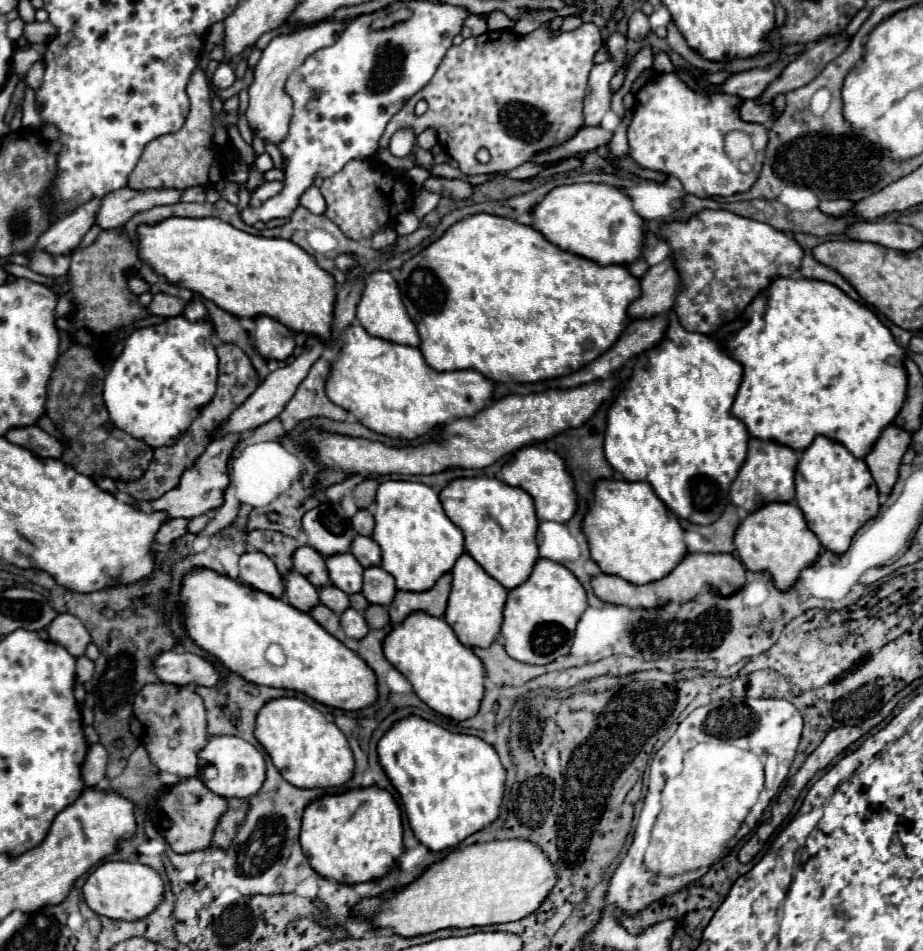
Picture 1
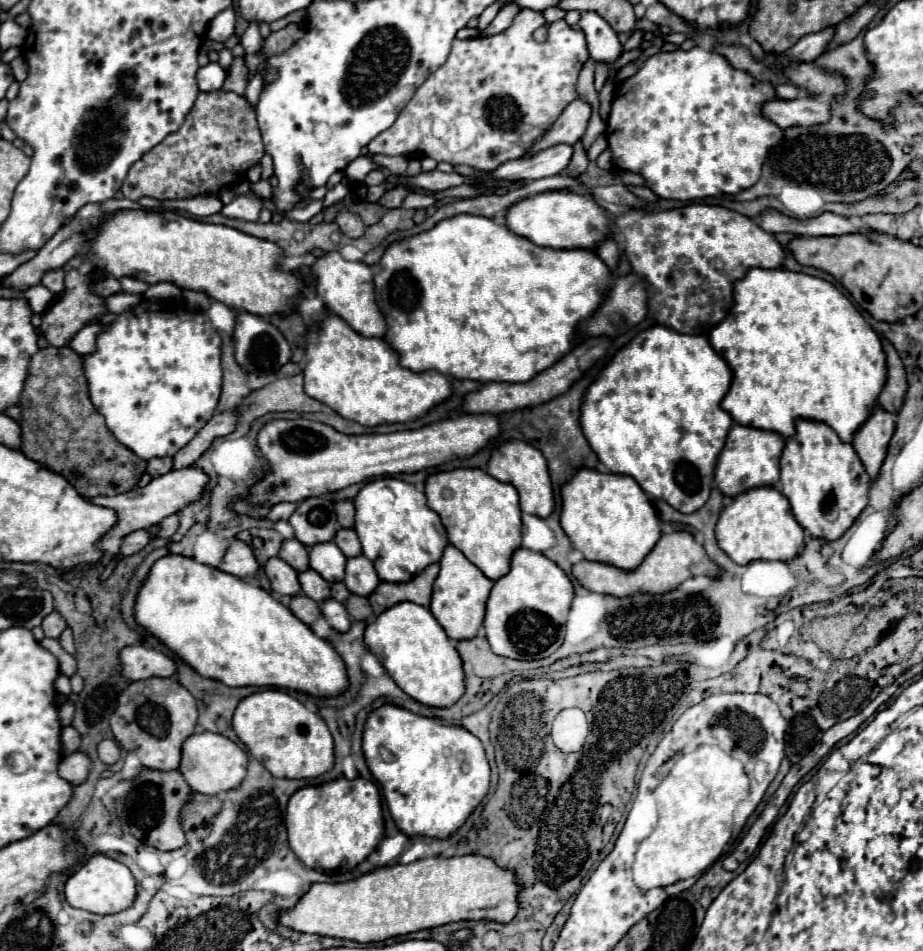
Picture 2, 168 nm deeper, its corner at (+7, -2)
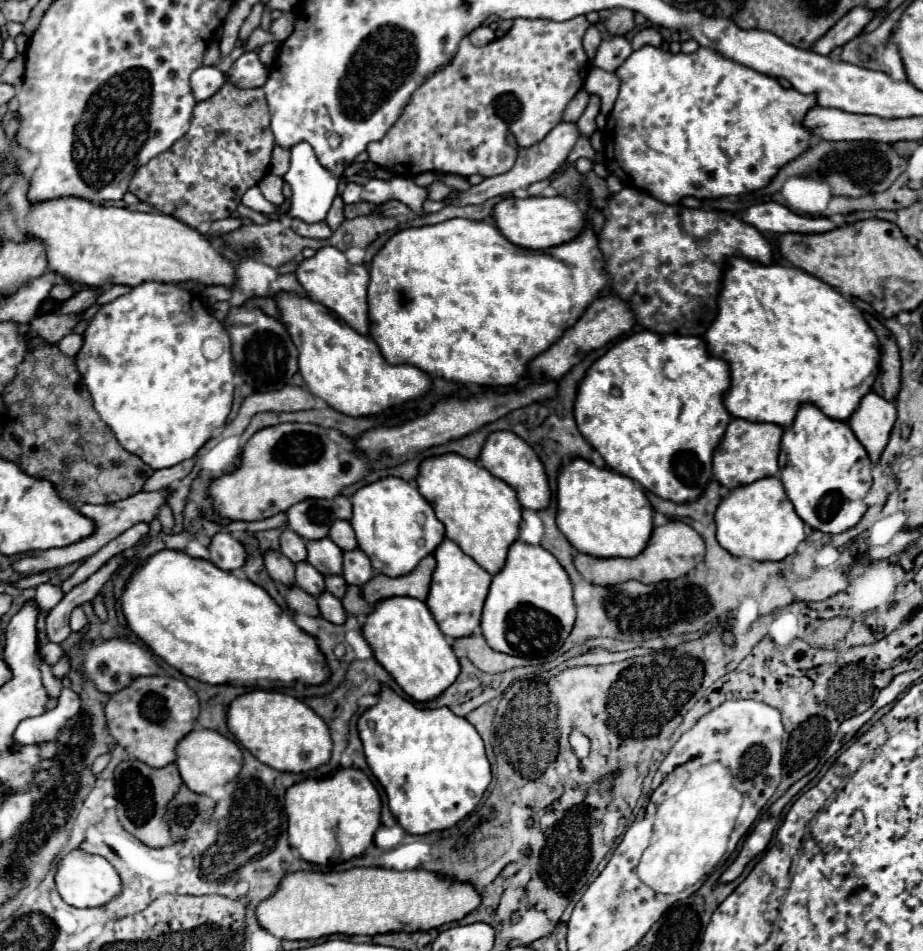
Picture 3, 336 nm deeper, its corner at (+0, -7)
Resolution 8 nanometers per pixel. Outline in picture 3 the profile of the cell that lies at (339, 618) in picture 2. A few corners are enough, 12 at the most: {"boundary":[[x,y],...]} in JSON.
{"boundary":[[329,591],[319,597],[321,617],[343,625],[347,621],[341,601]]}

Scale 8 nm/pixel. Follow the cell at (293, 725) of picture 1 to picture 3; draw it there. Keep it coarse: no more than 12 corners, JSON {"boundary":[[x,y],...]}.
{"boundary":[[257,689],[227,725],[281,773],[331,759],[327,723],[303,701]]}

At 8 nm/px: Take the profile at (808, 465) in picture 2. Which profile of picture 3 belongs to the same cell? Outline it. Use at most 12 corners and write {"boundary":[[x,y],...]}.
{"boundary":[[801,405],[779,471],[811,529],[853,529],[873,485],[847,423]]}

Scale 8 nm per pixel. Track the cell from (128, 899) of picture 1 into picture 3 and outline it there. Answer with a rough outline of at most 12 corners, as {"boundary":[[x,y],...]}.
{"boundary":[[81,849],[57,867],[65,903],[85,909],[121,895],[121,877]]}

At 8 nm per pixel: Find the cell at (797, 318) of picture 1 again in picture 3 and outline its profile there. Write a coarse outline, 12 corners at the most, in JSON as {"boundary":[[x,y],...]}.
{"boundary":[[729,259],[705,333],[733,417],[849,421],[881,349],[787,265]]}

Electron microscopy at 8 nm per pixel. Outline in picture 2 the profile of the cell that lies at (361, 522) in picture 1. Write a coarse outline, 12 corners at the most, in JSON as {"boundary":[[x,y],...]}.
{"boundary":[[352,500],[336,502],[340,526],[354,526]]}

